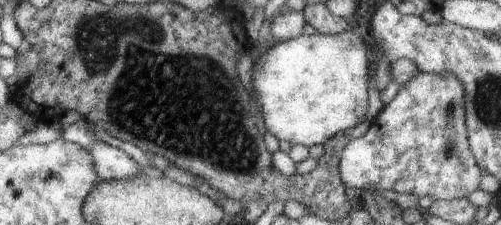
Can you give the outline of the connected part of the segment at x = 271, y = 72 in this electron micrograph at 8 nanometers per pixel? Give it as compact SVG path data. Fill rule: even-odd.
M354 26L340 35L304 33L274 43L267 53L255 57L252 93L256 85L264 123L279 141L312 147L366 119L368 55Z

